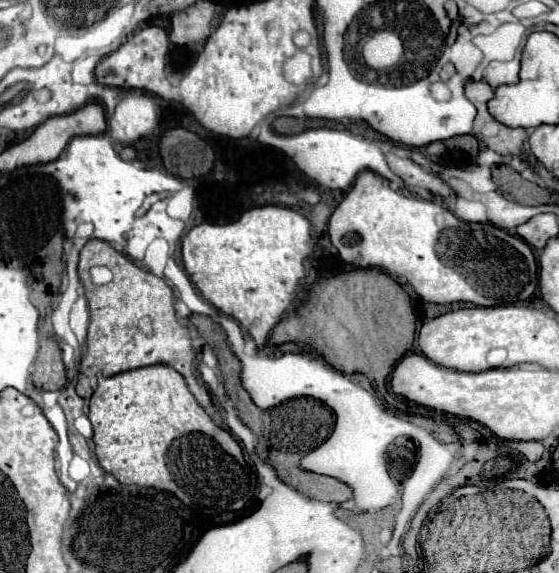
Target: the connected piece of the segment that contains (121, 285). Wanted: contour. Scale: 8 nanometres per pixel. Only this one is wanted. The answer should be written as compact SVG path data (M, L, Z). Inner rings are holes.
M91 238L79 256L79 278L85 288L85 298L89 304L89 332L87 332L87 352L81 360L79 368L79 382L77 382L77 394L85 400L91 398L93 390L97 388L97 374L101 376L115 376L119 372L135 370L141 366L151 364L169 364L173 366L187 382L191 394L197 398L197 402L205 408L213 406L209 390L197 382L193 374L193 360L195 352L191 348L191 336L189 330L177 320L175 308L173 308L173 288L159 276L139 268L129 258L125 258L119 250L115 250L109 242ZM91 266L107 266L113 272L113 278L105 286L91 284L89 268ZM141 316L153 316L155 320L155 334L151 338L145 338L137 332L137 320Z

